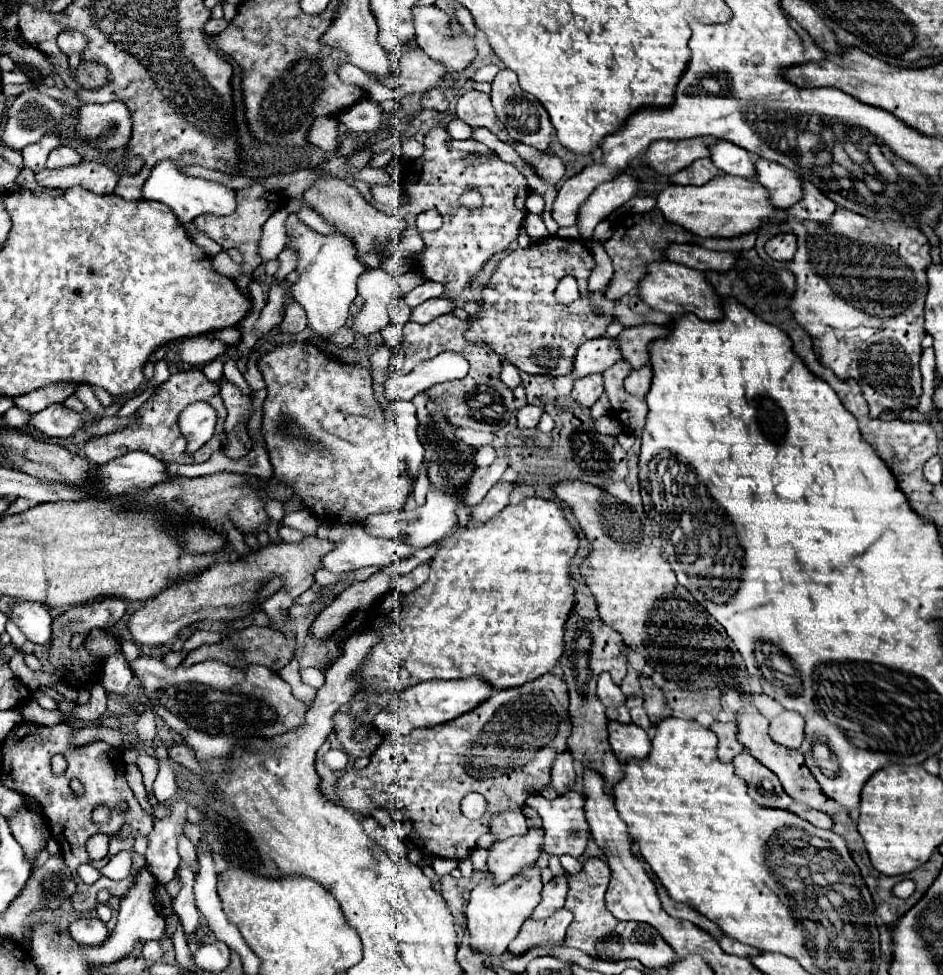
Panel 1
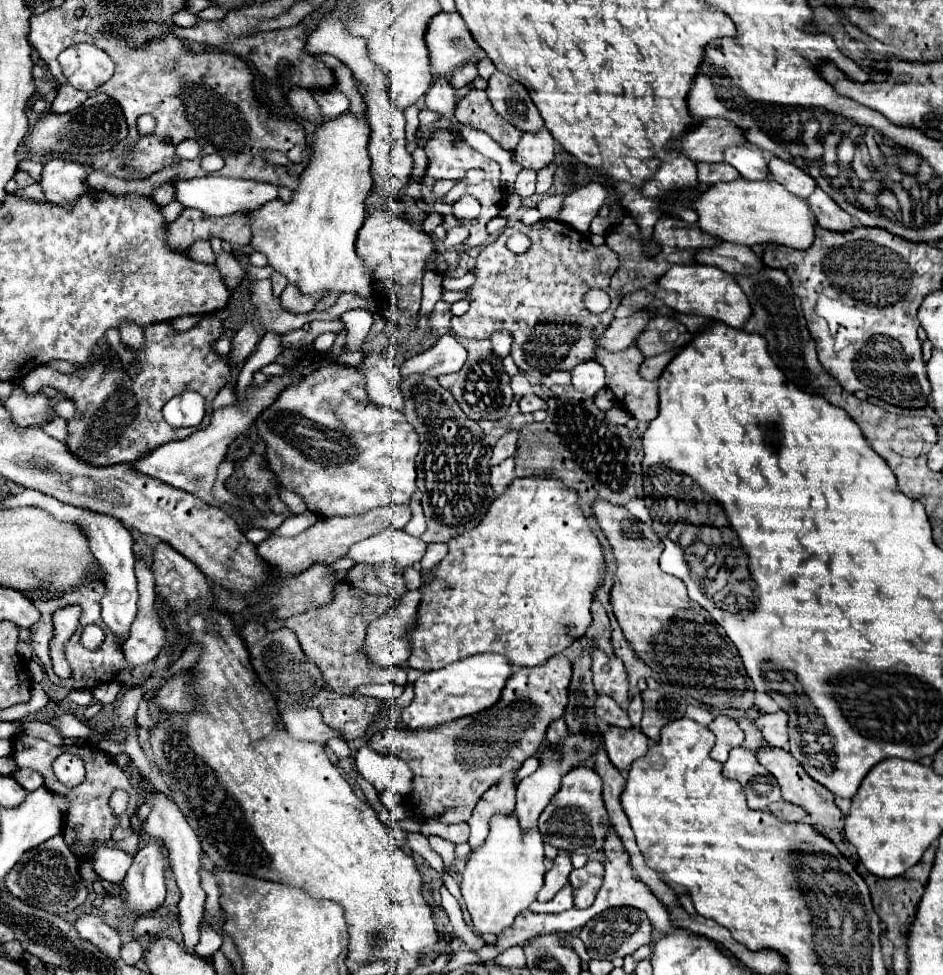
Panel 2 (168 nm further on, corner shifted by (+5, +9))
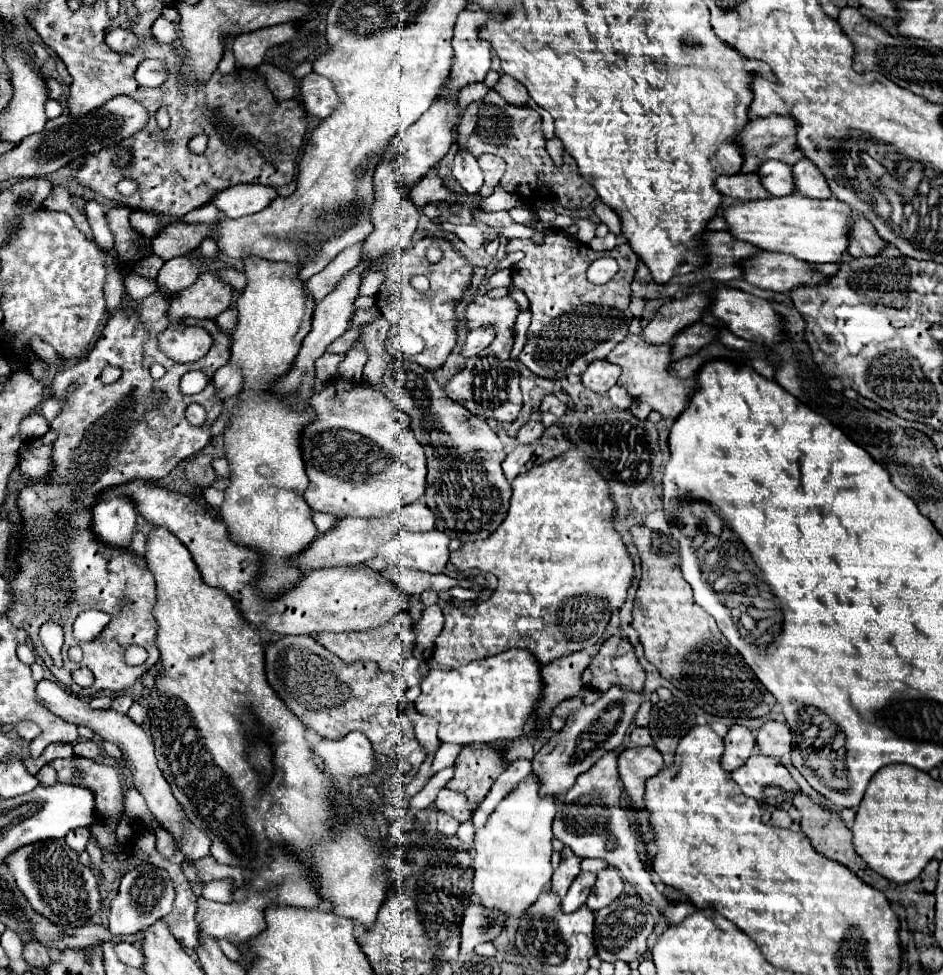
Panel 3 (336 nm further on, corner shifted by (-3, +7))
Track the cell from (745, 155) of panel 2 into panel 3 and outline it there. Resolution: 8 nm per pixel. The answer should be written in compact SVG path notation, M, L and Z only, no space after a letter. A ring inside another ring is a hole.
M769 160L769 162L761 164L761 168L759 168L757 174L759 174L763 186L773 196L777 196L777 198L797 192L793 170L791 170L789 164L783 164L783 162L777 162L777 160Z

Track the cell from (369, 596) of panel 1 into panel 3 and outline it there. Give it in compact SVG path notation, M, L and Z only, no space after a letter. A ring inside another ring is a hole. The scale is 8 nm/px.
M391 358L379 390L397 412L409 418L415 438L425 448L429 470L425 500L435 512L437 530L461 542L489 538L505 520L511 498L511 484L501 470L507 454L499 436L485 420L471 416L467 408L453 402L435 382L433 374L417 362Z

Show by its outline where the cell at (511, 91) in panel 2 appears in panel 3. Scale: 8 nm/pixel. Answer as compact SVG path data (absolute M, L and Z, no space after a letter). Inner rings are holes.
M501 74L499 82L495 86L495 92L499 92L513 106L525 106L527 100L529 100L527 88L521 82L517 82L515 78L507 76L507 74Z

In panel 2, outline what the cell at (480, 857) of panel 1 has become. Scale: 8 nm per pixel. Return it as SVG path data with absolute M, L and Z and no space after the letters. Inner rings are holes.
M515 774L503 776L493 788L489 788L483 798L477 802L473 816L469 818L469 846L479 848L489 836L489 822L495 814L509 816L515 810Z

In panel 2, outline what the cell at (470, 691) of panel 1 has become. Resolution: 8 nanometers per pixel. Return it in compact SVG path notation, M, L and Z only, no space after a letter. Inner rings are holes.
M477 654L459 662L453 662L441 670L423 672L415 684L415 696L409 706L399 710L399 716L405 726L409 728L425 728L425 726L437 726L449 720L457 720L461 716L469 716L475 712L481 712L493 704L503 686L505 680L513 674L509 662L501 654Z

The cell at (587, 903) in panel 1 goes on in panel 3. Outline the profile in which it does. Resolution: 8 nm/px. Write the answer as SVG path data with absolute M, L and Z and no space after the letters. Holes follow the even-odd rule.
M607 868L597 874L597 882L587 898L587 906L591 910L601 910L603 906L609 906L621 894L623 894L623 880L619 872L613 868Z

